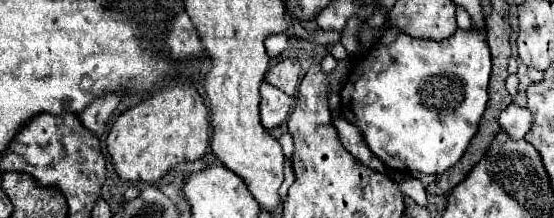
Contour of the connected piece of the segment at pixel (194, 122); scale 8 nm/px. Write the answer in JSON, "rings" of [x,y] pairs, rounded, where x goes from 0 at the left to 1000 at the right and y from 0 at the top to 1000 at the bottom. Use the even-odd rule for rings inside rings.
{"rings":[[[348,390],[291,408],[240,500],[215,528],[193,619],[193,693],[218,830],[280,839],[309,766],[330,739],[352,739],[377,674],[377,518]]]}

